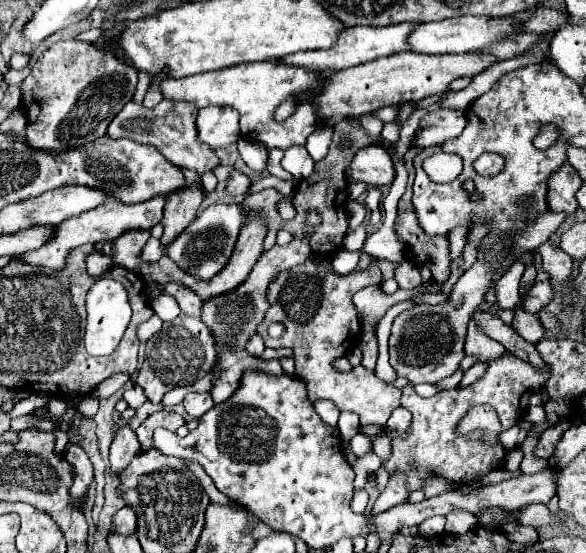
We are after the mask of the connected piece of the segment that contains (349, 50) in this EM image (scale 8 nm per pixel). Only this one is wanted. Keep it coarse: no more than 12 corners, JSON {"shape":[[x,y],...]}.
{"shape":[[420,22],[340,32],[328,50],[296,52],[282,62],[344,70],[396,52]]}

